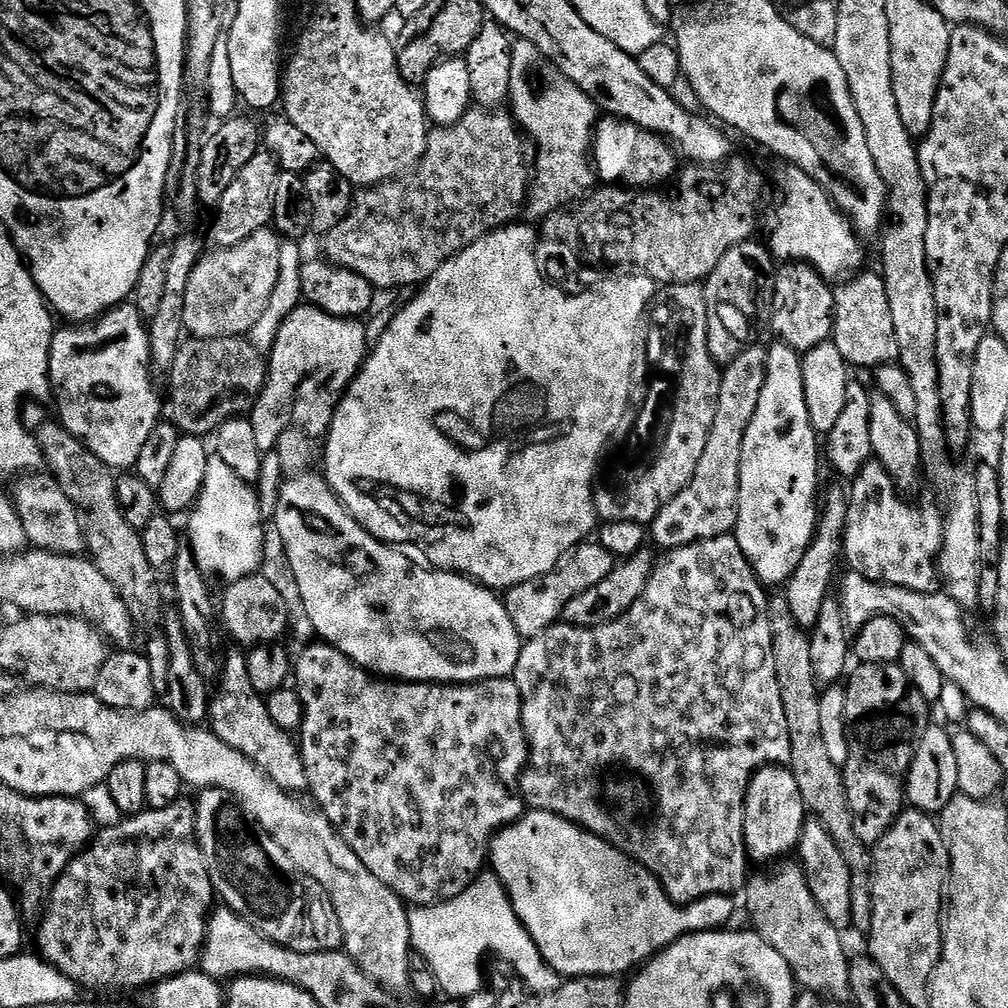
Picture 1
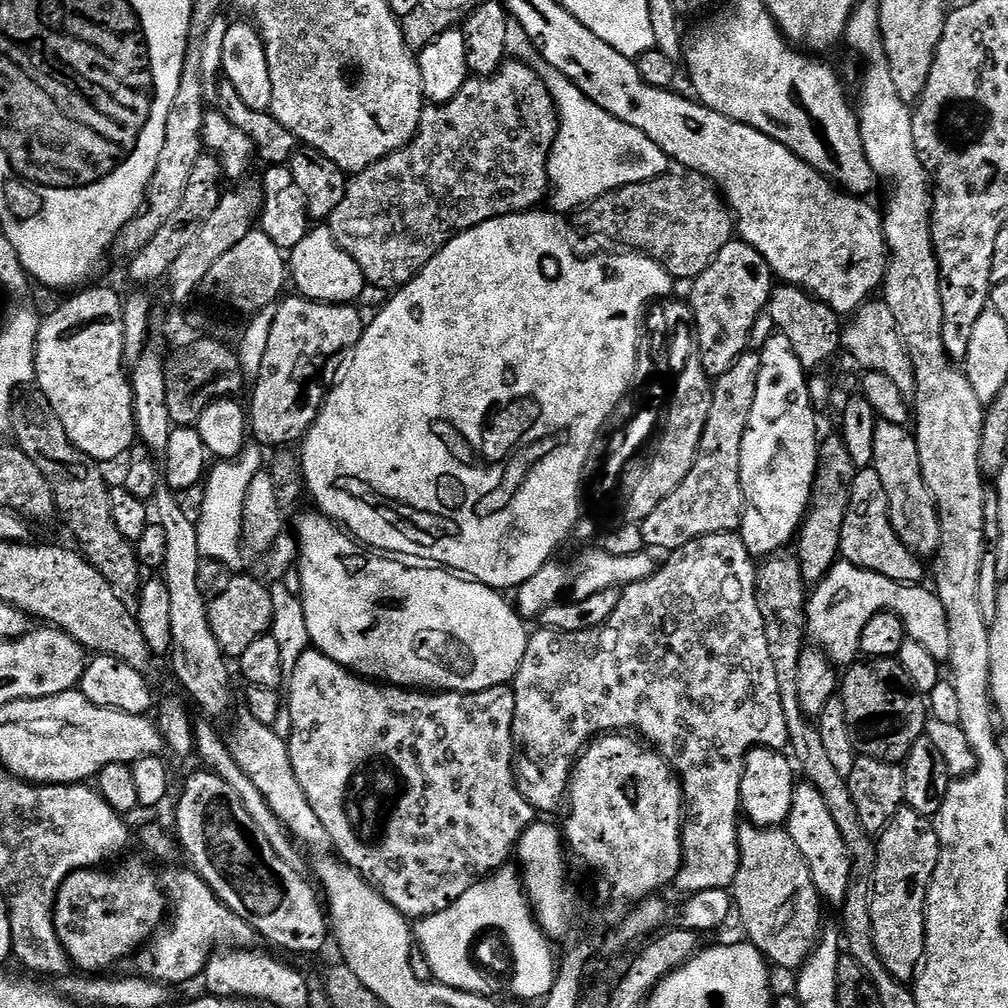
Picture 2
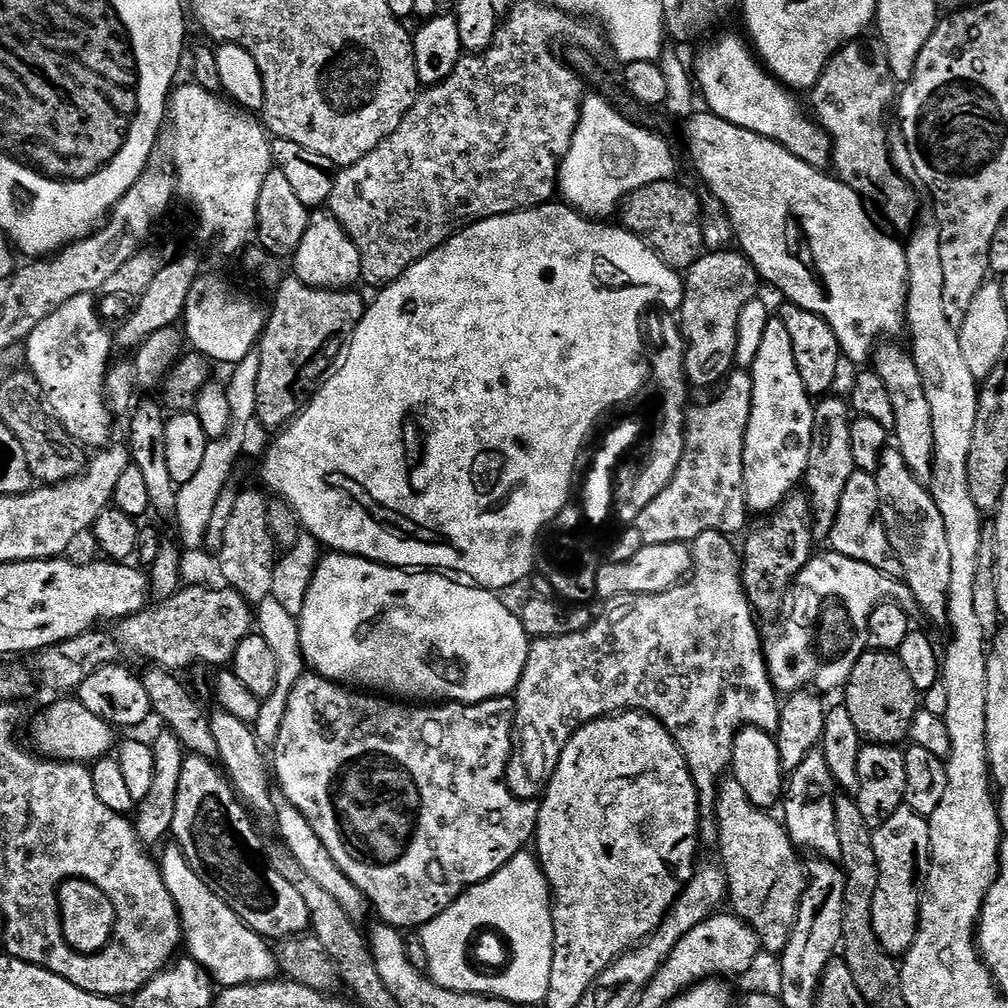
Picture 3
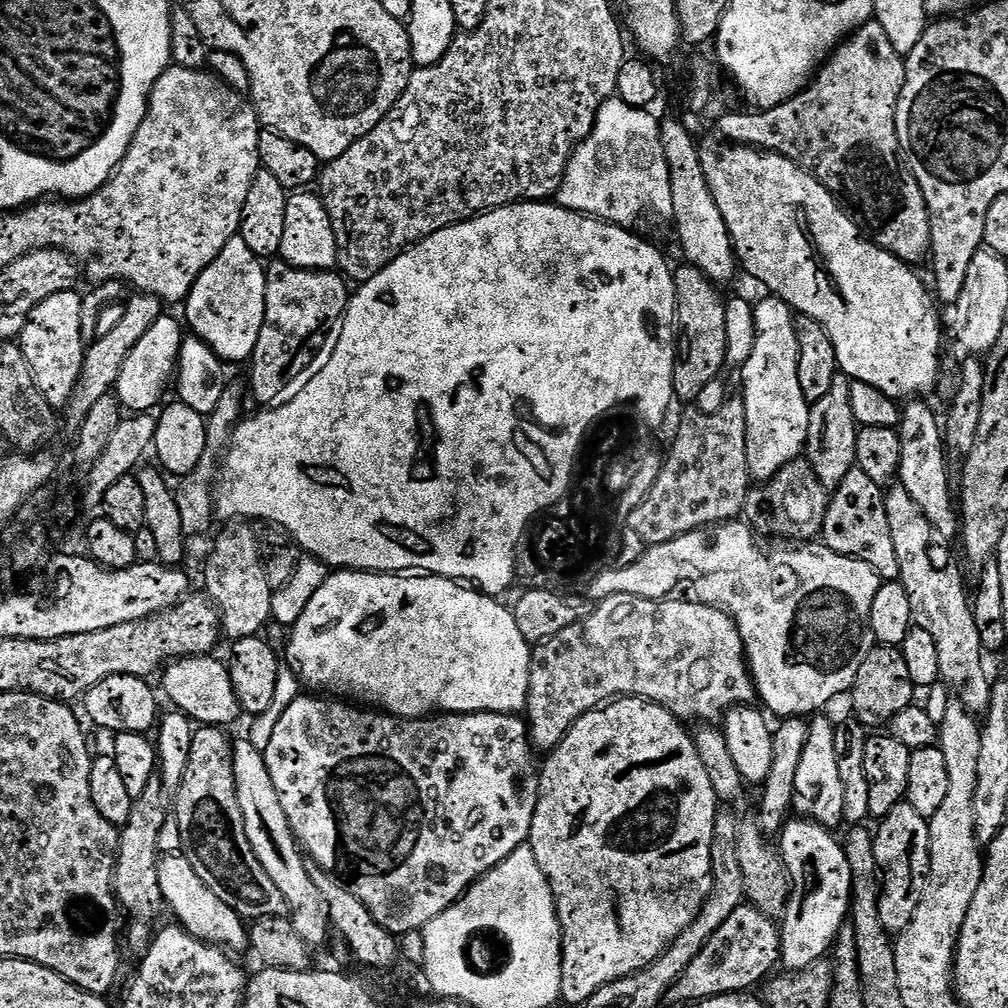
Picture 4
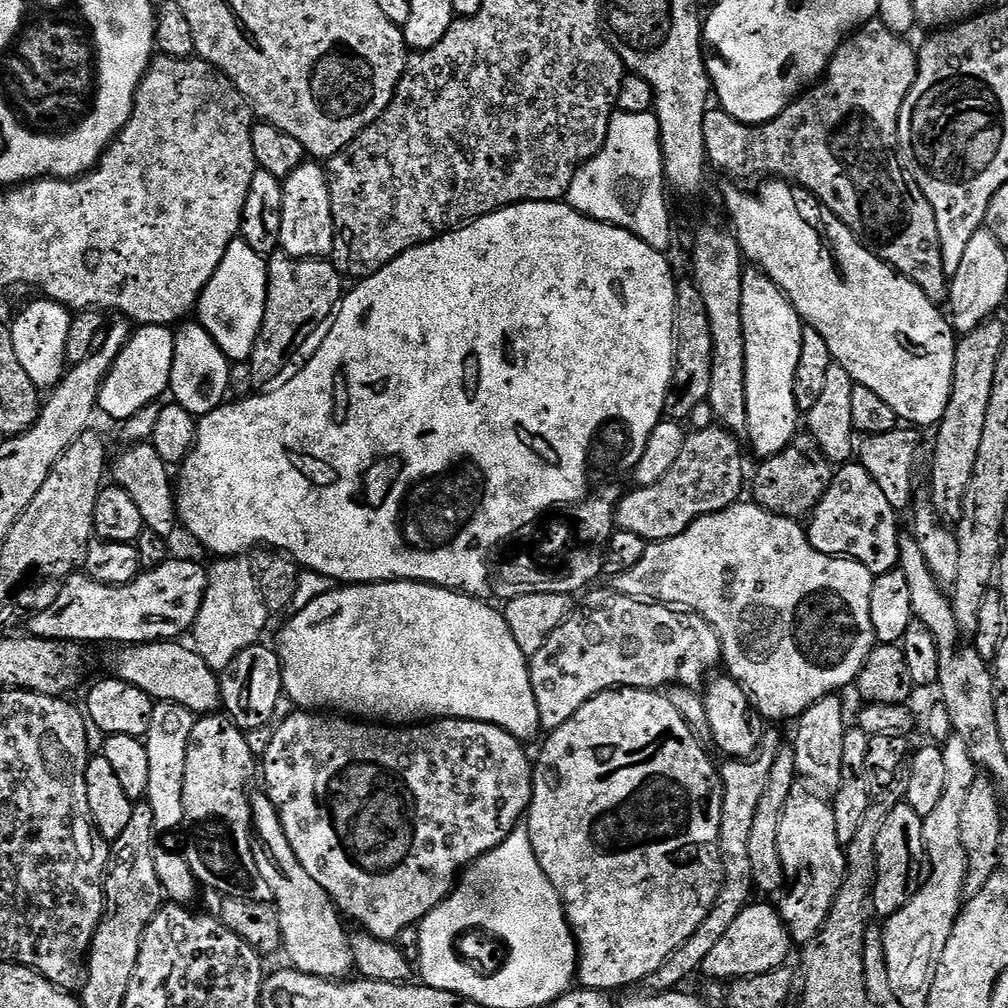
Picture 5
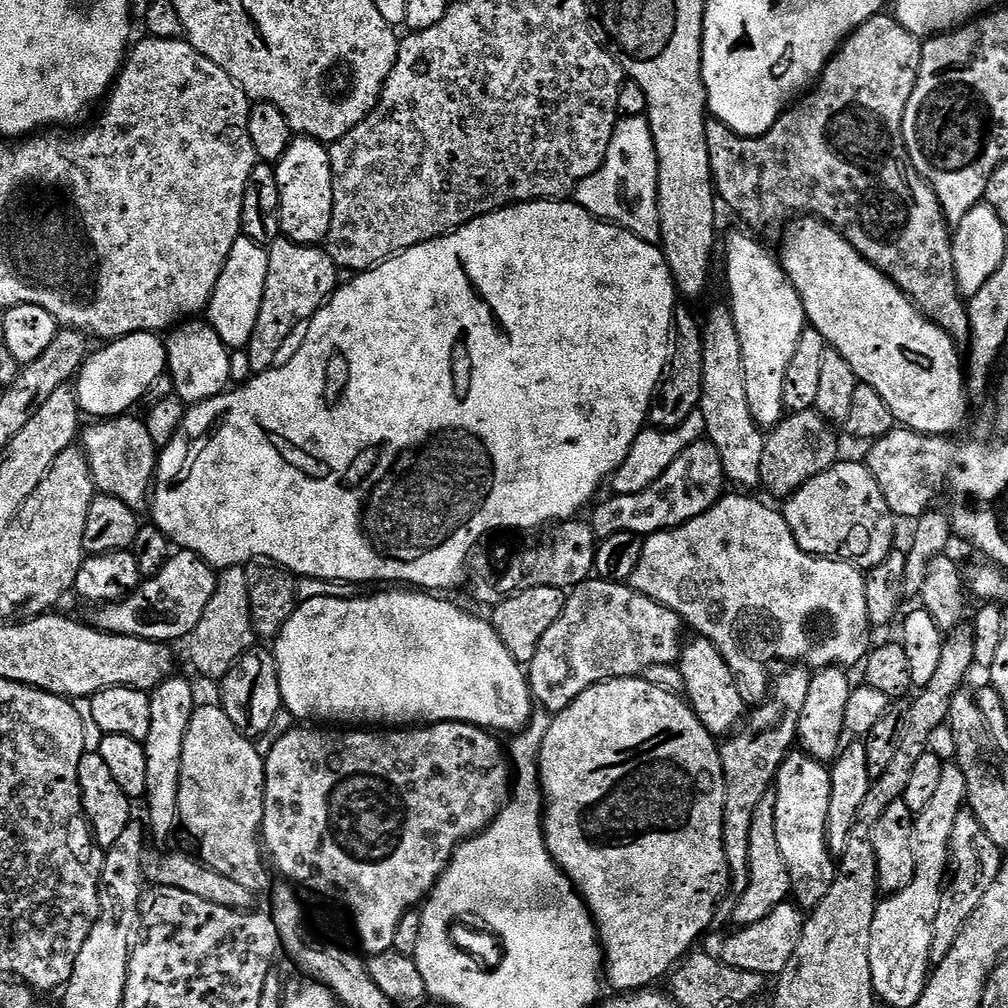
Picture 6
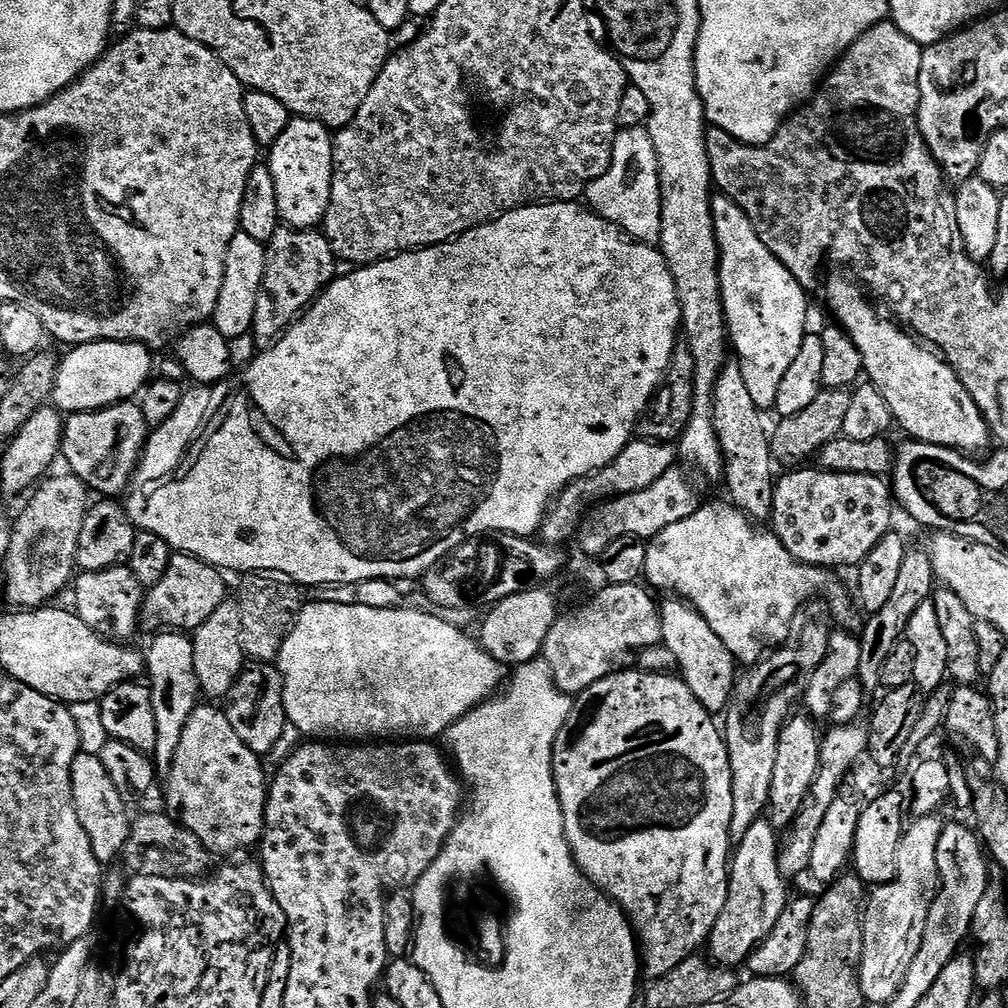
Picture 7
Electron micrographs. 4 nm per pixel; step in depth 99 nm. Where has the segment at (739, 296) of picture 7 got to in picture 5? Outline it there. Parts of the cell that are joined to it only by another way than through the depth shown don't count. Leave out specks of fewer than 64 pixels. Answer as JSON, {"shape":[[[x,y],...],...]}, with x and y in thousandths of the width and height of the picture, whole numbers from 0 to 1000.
{"shape":[[[749,264],[739,265],[738,275],[736,276],[736,331],[740,339],[740,419],[742,420],[740,434],[742,433],[743,438],[746,439],[746,448],[750,451],[750,454],[761,454],[778,446],[782,439],[792,432],[793,425],[790,424],[793,421],[795,424],[796,410],[792,399],[788,395],[788,379],[790,378],[790,368],[792,367],[792,351],[796,351],[796,331],[799,324],[798,318],[790,311],[785,300],[782,299],[782,293],[753,266]]]}

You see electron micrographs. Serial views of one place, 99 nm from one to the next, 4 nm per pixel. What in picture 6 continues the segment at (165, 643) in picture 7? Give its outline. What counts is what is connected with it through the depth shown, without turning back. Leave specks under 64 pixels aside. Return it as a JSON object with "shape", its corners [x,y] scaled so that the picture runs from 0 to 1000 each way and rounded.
{"shape":[[[172,671],[163,675],[150,688],[149,727],[142,735],[145,744],[145,790],[147,798],[148,826],[159,837],[165,836],[177,819],[177,780],[180,776],[181,739],[184,735],[188,714],[194,703],[192,685],[189,679]]]}

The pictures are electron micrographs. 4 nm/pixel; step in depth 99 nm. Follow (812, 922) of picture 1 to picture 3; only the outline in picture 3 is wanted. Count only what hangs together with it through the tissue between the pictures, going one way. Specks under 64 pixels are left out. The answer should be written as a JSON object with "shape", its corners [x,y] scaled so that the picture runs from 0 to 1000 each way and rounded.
{"shape":[[[715,773],[708,813],[714,837],[713,852],[722,872],[721,892],[724,901],[726,897],[725,904],[750,924],[755,941],[773,946],[780,935],[784,935],[792,911],[800,865],[796,853],[794,857],[795,846],[782,830],[782,822],[766,809],[765,805],[748,800],[731,774]]]}

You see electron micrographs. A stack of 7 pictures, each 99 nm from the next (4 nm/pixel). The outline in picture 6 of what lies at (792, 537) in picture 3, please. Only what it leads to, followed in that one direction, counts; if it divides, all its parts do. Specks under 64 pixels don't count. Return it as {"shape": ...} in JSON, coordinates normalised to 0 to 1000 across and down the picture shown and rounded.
{"shape":[[[809,407],[779,412],[758,435],[754,471],[757,487],[762,487],[766,492],[781,494],[800,482],[804,474],[812,474],[812,470],[827,463],[834,455],[833,437],[829,434],[829,429],[830,426],[815,416]]]}

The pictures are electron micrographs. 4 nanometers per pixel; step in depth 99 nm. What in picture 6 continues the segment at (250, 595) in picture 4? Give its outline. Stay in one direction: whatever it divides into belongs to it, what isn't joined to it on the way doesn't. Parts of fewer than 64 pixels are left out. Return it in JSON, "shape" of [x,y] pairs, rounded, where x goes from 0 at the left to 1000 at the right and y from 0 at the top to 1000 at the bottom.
{"shape":[[[241,563],[221,564],[217,568],[212,591],[208,593],[208,598],[188,633],[188,653],[191,661],[202,672],[214,675],[221,674],[233,657],[253,640],[246,571]]]}

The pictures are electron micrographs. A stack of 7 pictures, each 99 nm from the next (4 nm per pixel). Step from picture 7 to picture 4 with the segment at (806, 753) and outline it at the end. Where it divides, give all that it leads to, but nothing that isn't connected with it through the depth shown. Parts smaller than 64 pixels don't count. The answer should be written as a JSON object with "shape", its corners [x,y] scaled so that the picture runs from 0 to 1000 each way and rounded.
{"shape":[[[797,812],[783,813],[773,826],[772,848],[782,870],[782,894],[778,908],[773,914],[774,956],[781,963],[794,964],[808,954],[818,951],[828,941],[831,927],[839,920],[845,903],[845,868],[843,857],[839,855],[836,836],[828,833],[826,826],[806,813]]]}

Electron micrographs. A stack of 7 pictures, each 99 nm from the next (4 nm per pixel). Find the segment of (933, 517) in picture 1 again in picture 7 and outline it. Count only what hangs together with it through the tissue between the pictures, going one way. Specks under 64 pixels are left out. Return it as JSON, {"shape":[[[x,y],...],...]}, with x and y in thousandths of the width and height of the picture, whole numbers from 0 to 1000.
{"shape":[[[798,462],[793,466],[786,466],[783,472],[769,477],[768,498],[764,513],[765,527],[784,546],[784,550],[793,560],[807,560],[809,563],[826,565],[825,563],[841,563],[852,562],[859,552],[875,538],[879,529],[886,527],[885,504],[887,493],[882,481],[872,472],[859,470],[831,470],[811,466],[806,462]]]}

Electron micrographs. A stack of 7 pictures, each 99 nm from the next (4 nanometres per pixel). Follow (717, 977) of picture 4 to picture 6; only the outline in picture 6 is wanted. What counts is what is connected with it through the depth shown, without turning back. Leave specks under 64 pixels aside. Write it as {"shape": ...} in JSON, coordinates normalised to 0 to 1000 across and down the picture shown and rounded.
{"shape":[[[779,895],[768,899],[768,903],[764,907],[760,907],[760,911],[756,911],[756,915],[748,915],[739,921],[731,920],[730,926],[712,941],[713,950],[720,958],[728,958],[728,962],[744,962],[748,966],[756,966],[760,970],[769,970],[774,967],[776,962],[780,962],[780,954],[784,954],[784,950],[788,950],[792,931],[796,931],[799,912],[799,906],[789,896]]]}

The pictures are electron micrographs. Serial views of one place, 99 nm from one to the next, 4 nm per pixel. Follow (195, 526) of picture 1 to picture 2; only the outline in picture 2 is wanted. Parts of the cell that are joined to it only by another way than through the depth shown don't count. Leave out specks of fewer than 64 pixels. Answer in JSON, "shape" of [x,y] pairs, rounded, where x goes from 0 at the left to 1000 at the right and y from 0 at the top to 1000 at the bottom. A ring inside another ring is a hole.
{"shape":[[[253,438],[243,439],[233,456],[219,456],[205,469],[201,477],[202,497],[198,500],[198,512],[194,516],[196,546],[203,557],[215,556],[226,563],[238,560],[241,536],[241,498],[248,478],[257,468],[263,467],[264,448]],[[263,451],[263,452],[262,452]],[[211,467],[211,468],[210,468]]]}

